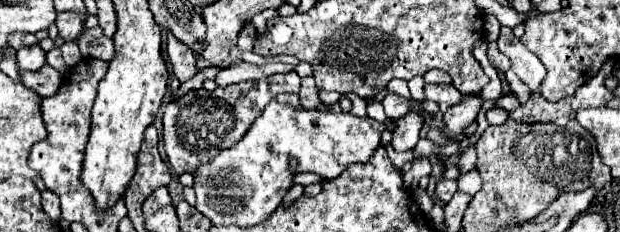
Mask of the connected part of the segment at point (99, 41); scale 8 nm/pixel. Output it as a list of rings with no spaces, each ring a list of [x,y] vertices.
[[[99,27],[83,31],[81,37],[77,39],[77,45],[79,45],[83,57],[95,57],[95,59],[111,61],[113,53],[115,53],[113,41],[109,37],[105,37]]]

